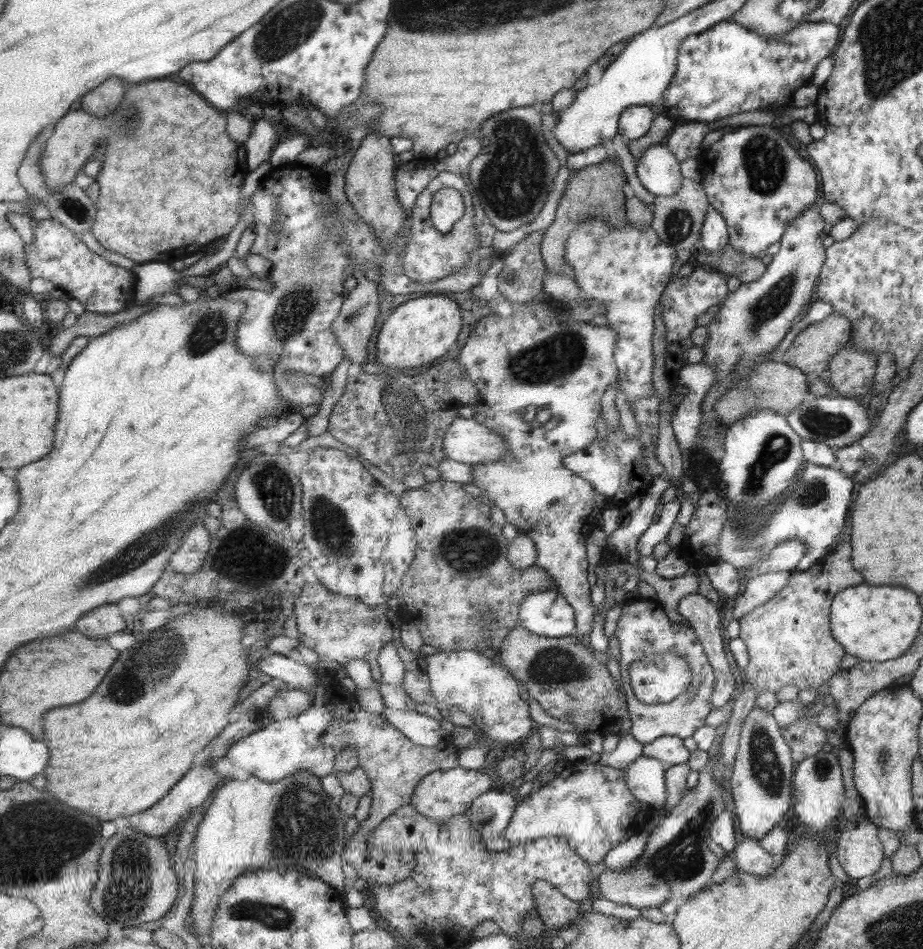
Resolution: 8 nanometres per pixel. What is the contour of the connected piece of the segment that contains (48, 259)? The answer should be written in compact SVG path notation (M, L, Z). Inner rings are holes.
M55 218L39 222L33 231L35 242L26 245L23 250L32 278L46 279L55 284L56 288L69 292L89 312L115 314L131 305L134 300L134 277L131 270L107 262Z

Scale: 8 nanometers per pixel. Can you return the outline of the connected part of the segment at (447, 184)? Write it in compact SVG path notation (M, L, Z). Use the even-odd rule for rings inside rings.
M441 172L433 180L430 180L426 188L418 195L414 209L411 210L407 240L405 240L405 246L403 246L401 255L399 255L403 275L417 284L424 285L437 282L445 276L456 272L468 260L469 252L478 249L478 239L472 228L474 214L477 211L479 210L474 200L474 193L461 175ZM439 188L453 188L453 190L457 190L461 194L463 202L463 215L453 224L448 234L437 232L433 228L430 218L432 194L437 192Z

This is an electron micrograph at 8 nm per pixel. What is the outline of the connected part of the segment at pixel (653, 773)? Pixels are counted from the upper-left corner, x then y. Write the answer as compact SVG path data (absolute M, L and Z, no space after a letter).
M639 756L625 770L623 780L629 792L639 801L660 810L664 815L666 788L664 787L665 766L659 760Z

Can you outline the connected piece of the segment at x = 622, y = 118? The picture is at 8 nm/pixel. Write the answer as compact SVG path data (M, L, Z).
M628 106L618 117L617 133L619 135L625 135L629 141L646 136L650 130L650 126L654 122L654 117L657 112L646 106Z

